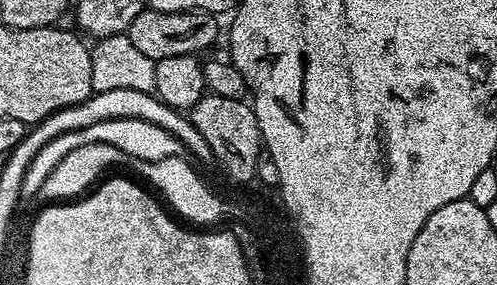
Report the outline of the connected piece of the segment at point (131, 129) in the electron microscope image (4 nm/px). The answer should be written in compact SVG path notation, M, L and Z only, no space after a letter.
M120 117L112 118L110 121L104 121L104 125L98 125L98 127L92 127L84 133L80 133L80 126L64 128L63 131L56 131L52 138L44 140L44 143L40 144L40 147L32 153L32 157L26 161L24 165L24 171L20 175L20 181L18 181L18 189L24 189L30 185L30 205L48 205L46 201L40 201L40 181L44 179L44 175L48 173L48 169L66 153L70 151L72 147L80 145L80 143L86 143L86 141L96 141L96 139L104 139L104 141L110 141L118 147L122 147L124 151L130 151L134 155L140 155L140 157L168 157L168 159L174 159L178 157L178 151L182 148L182 145L177 141L176 137L170 136L170 133L166 132L166 129L158 127L157 123L152 123L151 120L139 120L138 117Z

